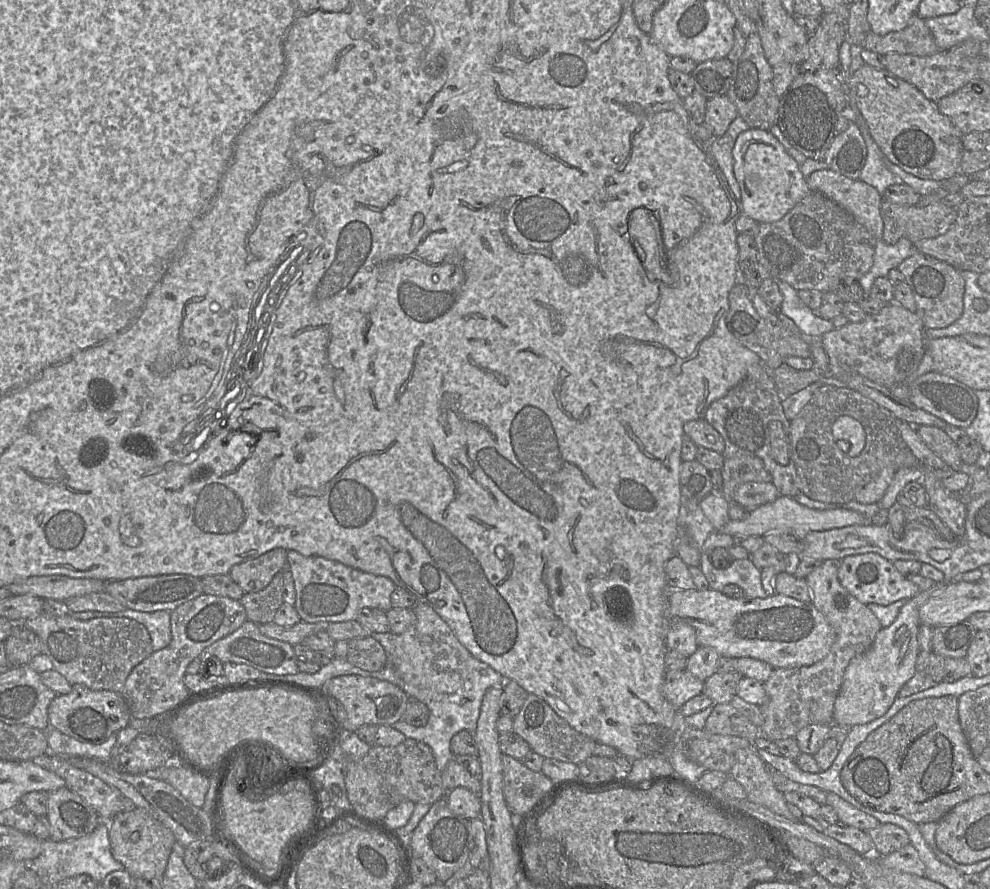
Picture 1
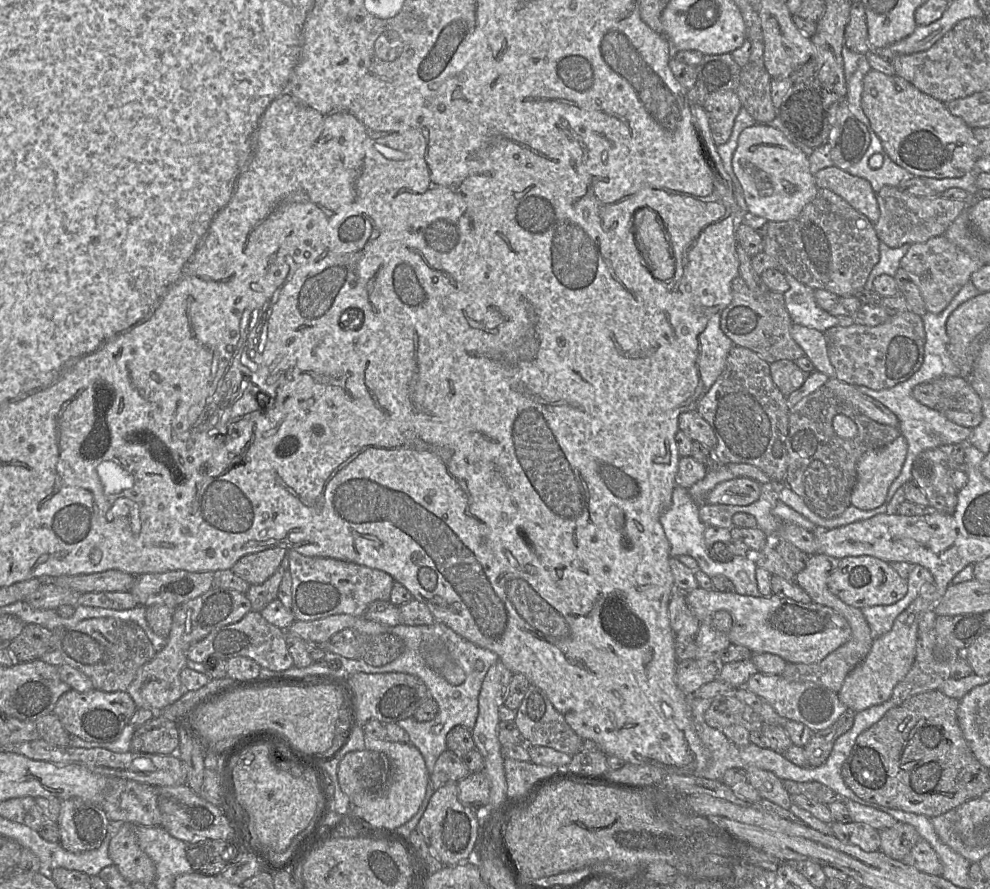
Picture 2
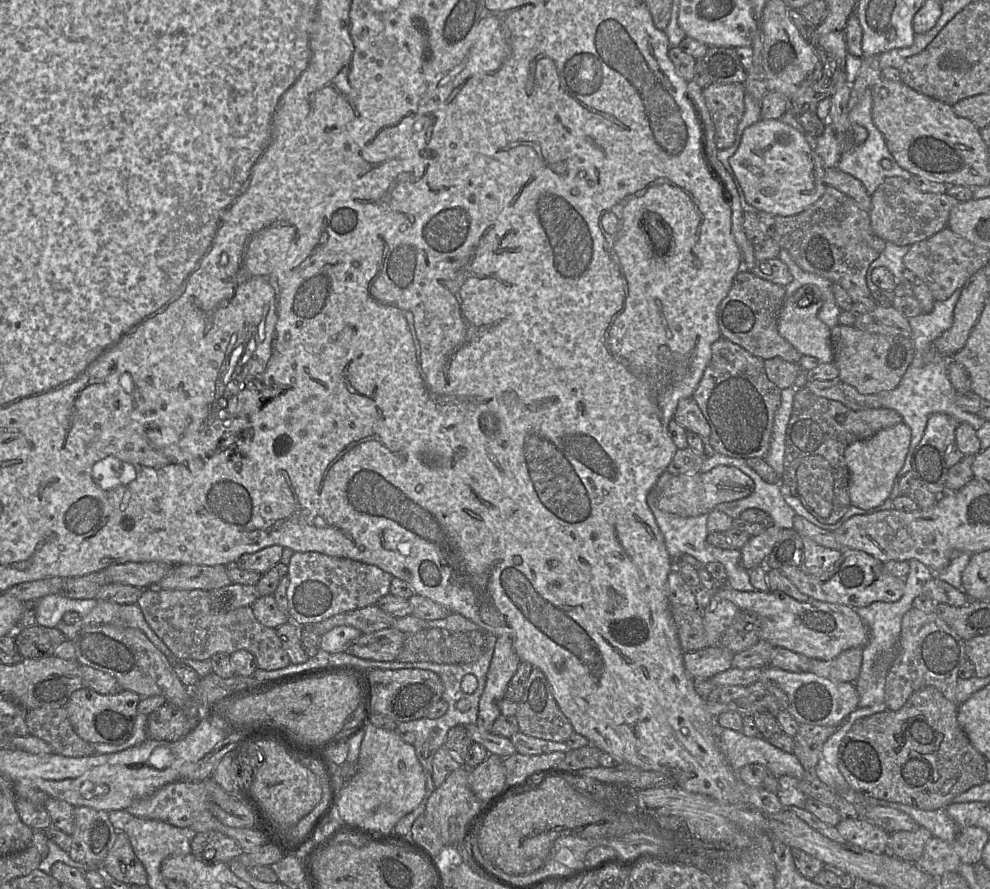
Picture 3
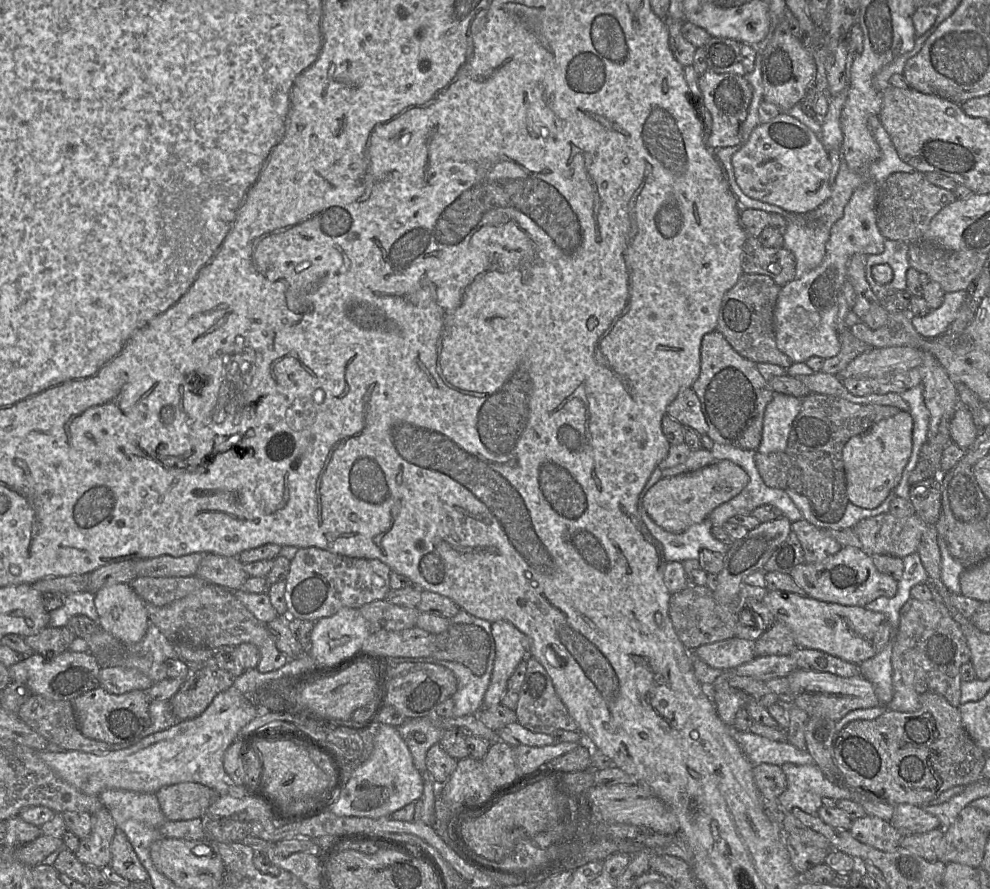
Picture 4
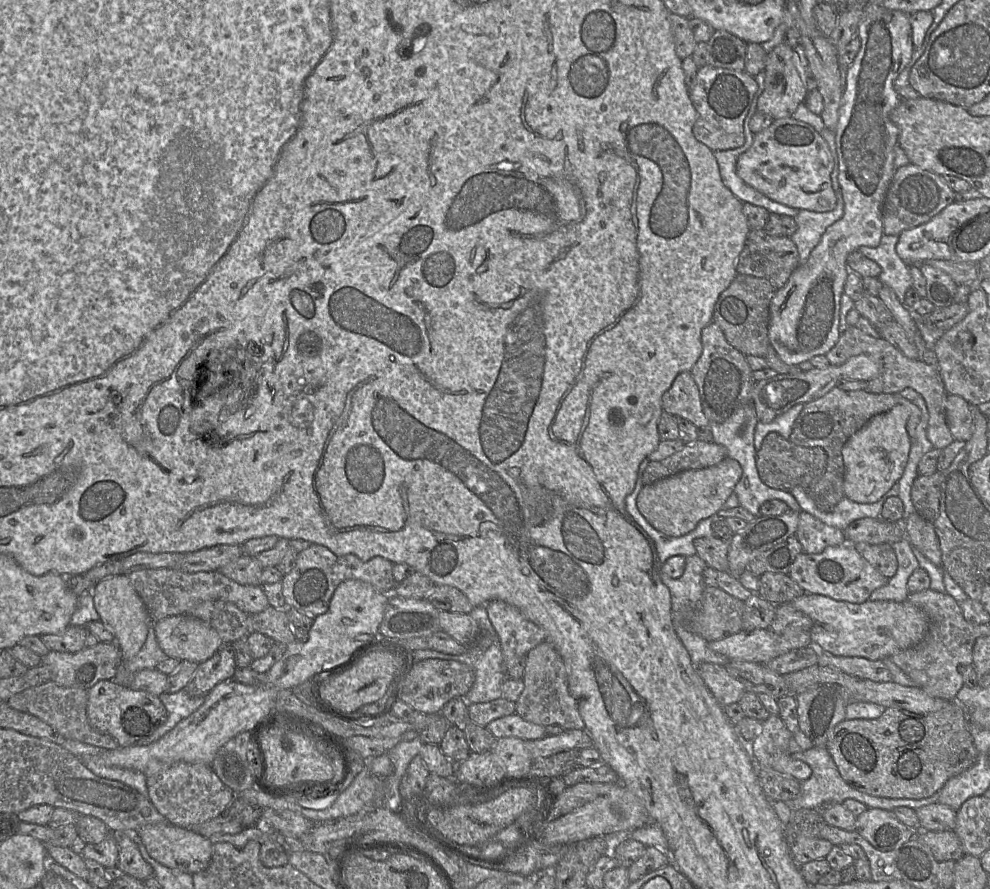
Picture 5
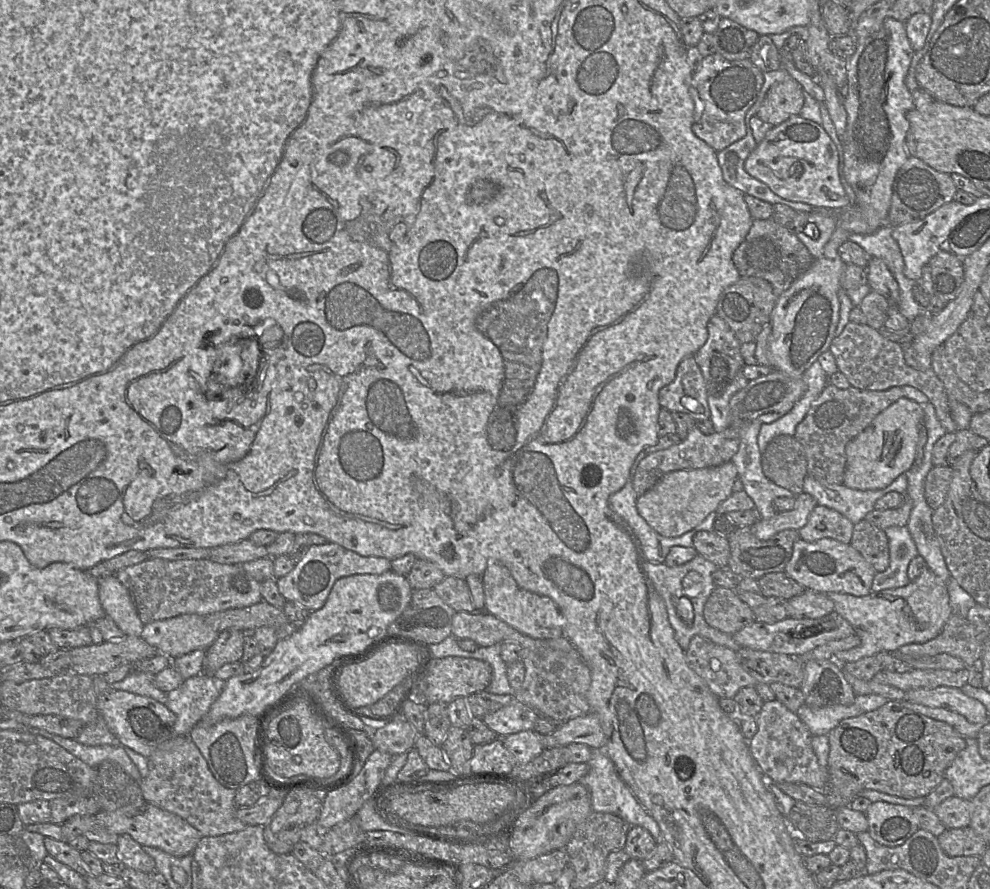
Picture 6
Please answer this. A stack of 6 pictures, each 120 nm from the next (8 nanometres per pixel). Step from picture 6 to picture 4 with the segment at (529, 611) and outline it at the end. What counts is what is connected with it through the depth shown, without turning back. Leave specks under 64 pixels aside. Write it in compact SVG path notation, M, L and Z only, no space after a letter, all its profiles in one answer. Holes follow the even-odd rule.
M506 620L491 623L496 652L489 686L484 694L483 708L500 704L507 682L517 665L529 655L530 640Z

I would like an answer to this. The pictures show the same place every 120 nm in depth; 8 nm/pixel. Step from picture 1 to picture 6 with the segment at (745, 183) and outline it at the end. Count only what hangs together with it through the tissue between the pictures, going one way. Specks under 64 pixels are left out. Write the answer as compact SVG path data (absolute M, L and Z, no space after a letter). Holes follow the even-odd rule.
M792 116L772 129L745 160L746 172L786 200L846 210L849 198L839 178L837 148L821 124Z

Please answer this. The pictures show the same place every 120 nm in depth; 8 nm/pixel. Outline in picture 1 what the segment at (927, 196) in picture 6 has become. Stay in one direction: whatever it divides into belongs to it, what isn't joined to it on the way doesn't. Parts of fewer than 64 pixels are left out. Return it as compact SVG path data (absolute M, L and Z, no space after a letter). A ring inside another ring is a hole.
M883 198L880 209L883 219L881 240L887 244L895 244L903 237L913 244L934 238L947 232L957 218L957 208L948 207L942 202L906 206Z

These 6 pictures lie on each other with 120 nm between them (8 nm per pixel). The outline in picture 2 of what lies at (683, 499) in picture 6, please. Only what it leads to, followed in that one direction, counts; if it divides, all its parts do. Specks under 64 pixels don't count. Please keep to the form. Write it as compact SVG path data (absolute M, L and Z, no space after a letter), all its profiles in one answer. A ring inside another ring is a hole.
M735 477L717 484L705 498L707 504L749 505L760 496L760 484L748 477Z

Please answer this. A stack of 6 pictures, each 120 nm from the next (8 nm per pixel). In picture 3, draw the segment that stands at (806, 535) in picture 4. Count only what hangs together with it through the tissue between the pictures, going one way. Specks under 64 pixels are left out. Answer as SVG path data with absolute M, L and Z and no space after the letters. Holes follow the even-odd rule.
M807 536L800 537L803 542L803 559L799 567L808 575L823 574L842 554L840 550L821 546Z

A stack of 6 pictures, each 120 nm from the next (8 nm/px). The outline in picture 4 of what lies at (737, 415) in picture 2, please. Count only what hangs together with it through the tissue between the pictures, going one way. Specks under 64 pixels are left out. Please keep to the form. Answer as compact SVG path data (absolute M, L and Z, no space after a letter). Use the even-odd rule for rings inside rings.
M717 330L703 336L701 368L692 388L697 394L708 424L707 435L716 443L757 451L763 419L774 390L760 374L757 363L741 356Z

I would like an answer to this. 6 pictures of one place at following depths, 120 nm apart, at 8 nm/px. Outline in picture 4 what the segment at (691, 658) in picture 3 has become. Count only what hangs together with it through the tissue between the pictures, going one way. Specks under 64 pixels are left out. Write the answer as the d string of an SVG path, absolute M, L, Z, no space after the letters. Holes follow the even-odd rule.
M735 636L701 645L694 653L710 667L721 670L735 669L755 658L754 642Z

